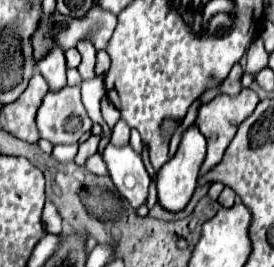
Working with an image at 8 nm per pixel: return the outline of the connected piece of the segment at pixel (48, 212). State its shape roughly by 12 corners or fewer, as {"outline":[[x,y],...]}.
{"outline":[[50,200],[44,204],[42,222],[50,234],[62,232],[62,218]]}

